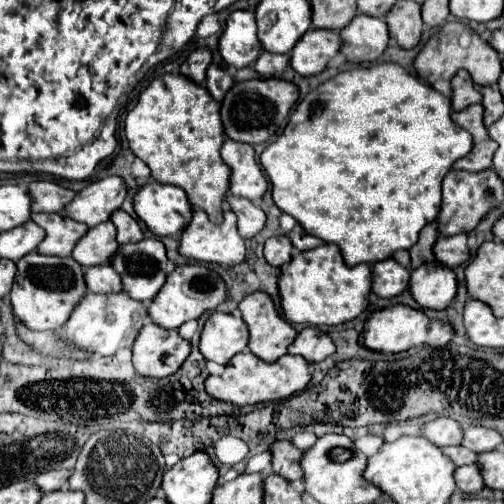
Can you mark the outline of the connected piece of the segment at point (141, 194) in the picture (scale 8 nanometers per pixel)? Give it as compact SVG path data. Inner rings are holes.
M148 182L134 196L134 210L150 232L158 236L176 236L192 220L192 206L186 192L178 186Z

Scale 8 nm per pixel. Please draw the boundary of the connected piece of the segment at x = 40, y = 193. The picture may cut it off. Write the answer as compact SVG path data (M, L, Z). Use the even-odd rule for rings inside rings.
M32 182L30 196L34 196L34 212L64 212L64 208L74 200L76 192L68 190L56 182Z

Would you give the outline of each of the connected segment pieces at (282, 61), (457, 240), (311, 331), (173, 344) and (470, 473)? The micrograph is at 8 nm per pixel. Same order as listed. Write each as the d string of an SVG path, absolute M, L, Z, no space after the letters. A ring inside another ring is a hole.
M262 52L254 64L256 72L262 78L278 78L282 76L282 72L286 70L286 66L290 64L290 56L288 54L272 54L272 52Z
M456 234L456 236L440 236L434 254L440 264L446 264L450 268L456 268L470 260L470 248L468 248L468 236L466 234Z
M304 328L298 338L294 340L294 344L288 348L290 354L300 354L304 356L308 362L322 362L328 356L332 356L336 352L336 346L332 342L332 338L318 330L318 328Z
M148 322L134 342L134 368L142 376L166 378L174 374L190 354L190 342L178 330L166 330Z
M460 466L454 470L456 488L464 494L474 494L482 490L482 476L478 476L478 466Z

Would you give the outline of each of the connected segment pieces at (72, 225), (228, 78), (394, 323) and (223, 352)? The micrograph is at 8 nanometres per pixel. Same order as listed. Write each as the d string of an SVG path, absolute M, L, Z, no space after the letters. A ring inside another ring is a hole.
M34 214L32 220L46 230L46 238L38 246L38 252L48 256L70 256L76 242L88 232L86 224L74 222L64 214Z
M212 64L208 68L208 84L206 86L208 86L210 94L214 96L214 100L220 102L224 98L224 94L234 86L234 78L232 78L230 70Z
M388 306L370 314L370 318L364 322L360 342L362 346L382 354L396 354L396 352L410 350L414 346L444 348L452 336L454 336L454 328L448 322L428 320L428 316L422 310L416 310L410 306Z
M214 312L204 324L200 336L200 350L206 360L214 360L218 364L228 364L228 360L248 346L248 326L236 314Z

